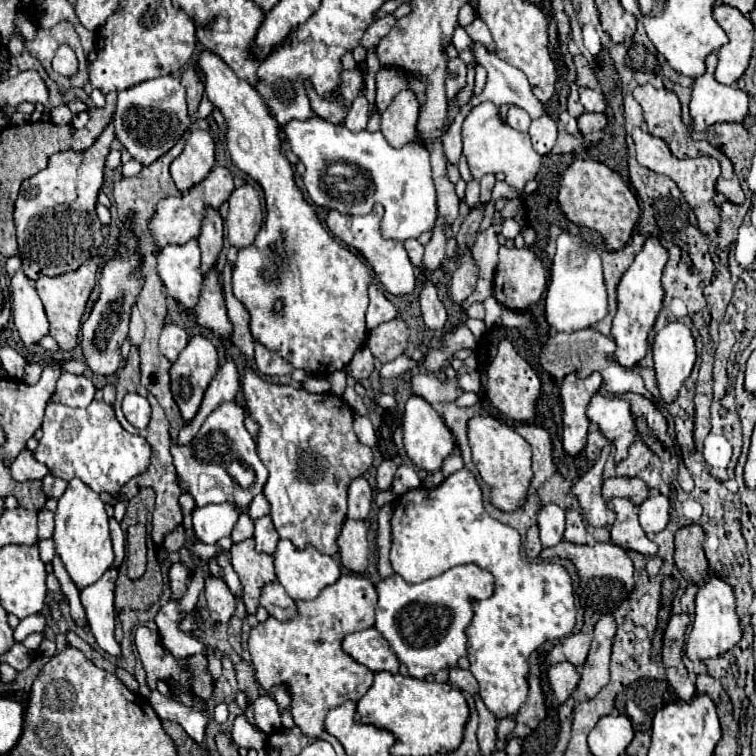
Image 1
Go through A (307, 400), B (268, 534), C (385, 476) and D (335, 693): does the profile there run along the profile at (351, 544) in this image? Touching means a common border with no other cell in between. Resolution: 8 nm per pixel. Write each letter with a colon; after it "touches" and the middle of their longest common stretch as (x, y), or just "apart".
A: touches (338, 536)
B: apart
C: apart
D: touches (353, 573)

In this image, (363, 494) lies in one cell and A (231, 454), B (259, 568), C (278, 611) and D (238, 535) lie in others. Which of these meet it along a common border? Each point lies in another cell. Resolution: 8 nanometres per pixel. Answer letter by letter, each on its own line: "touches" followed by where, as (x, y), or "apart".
A: apart
B: apart
C: apart
D: apart

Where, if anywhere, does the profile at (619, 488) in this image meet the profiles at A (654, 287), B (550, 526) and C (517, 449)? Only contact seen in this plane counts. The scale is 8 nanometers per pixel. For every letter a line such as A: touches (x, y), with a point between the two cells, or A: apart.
A: apart
B: apart
C: apart

